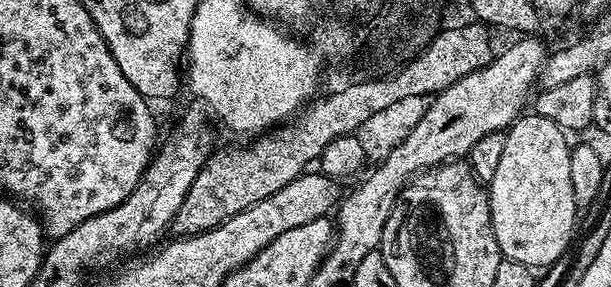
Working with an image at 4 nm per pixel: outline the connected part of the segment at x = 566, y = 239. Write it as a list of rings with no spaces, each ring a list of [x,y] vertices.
[[[536,111],[518,117],[505,133],[507,144],[503,146],[499,168],[487,182],[487,192],[495,239],[506,261],[548,267],[554,265],[573,243],[579,229],[579,206],[575,199],[575,187],[571,187],[571,141],[565,137],[568,137],[566,130],[551,123],[551,119],[543,119]]]

